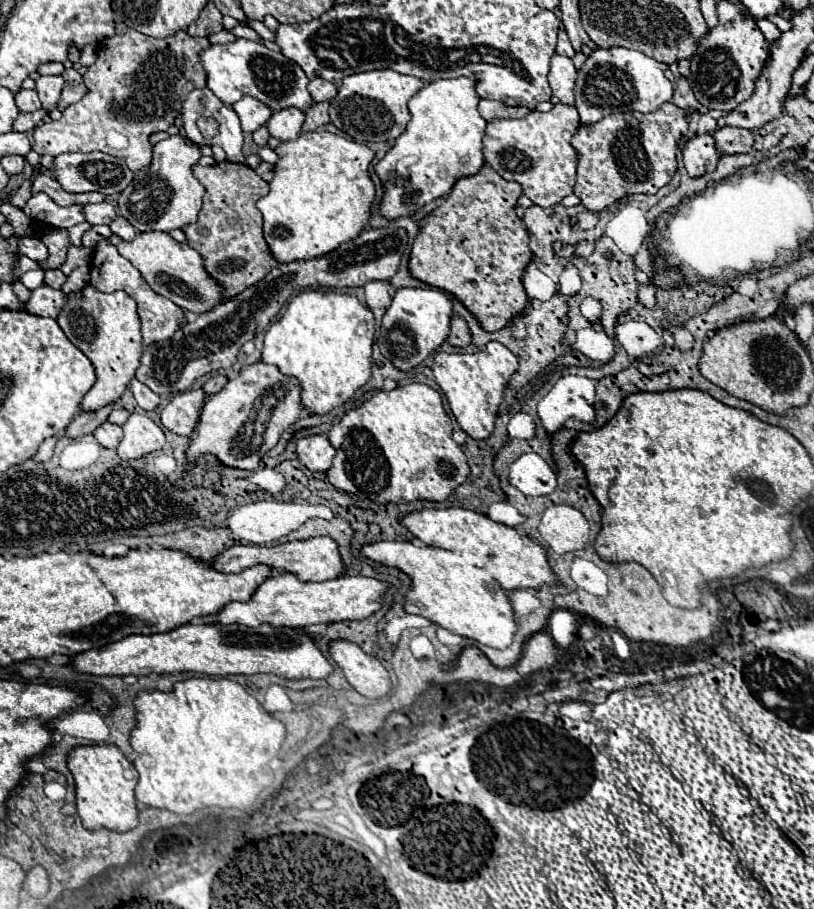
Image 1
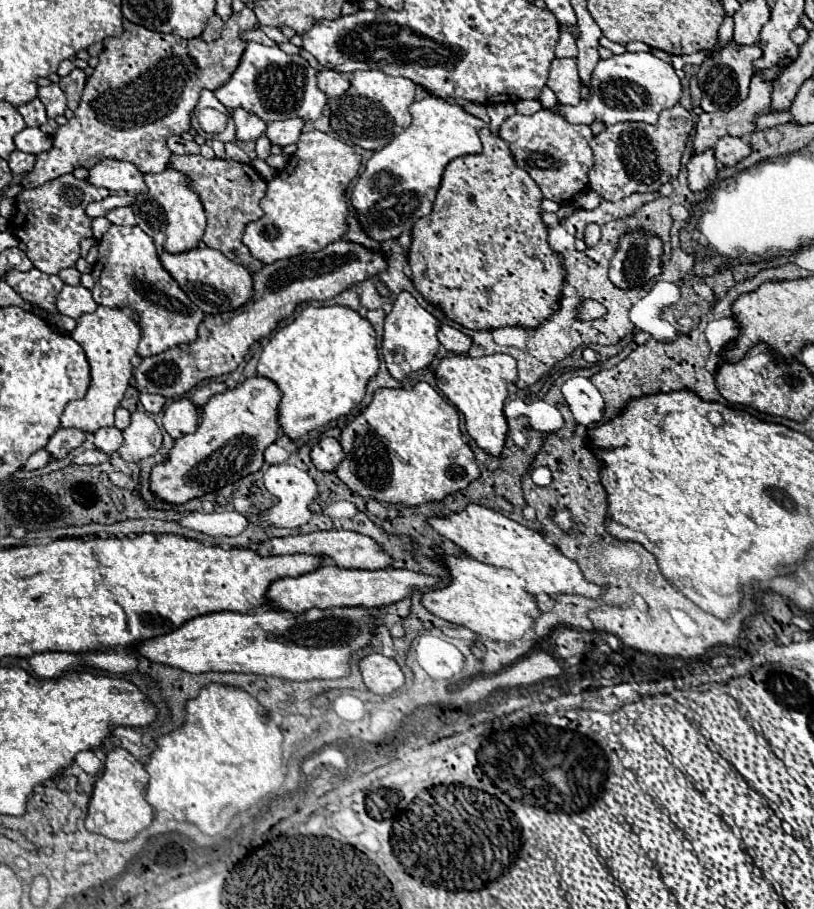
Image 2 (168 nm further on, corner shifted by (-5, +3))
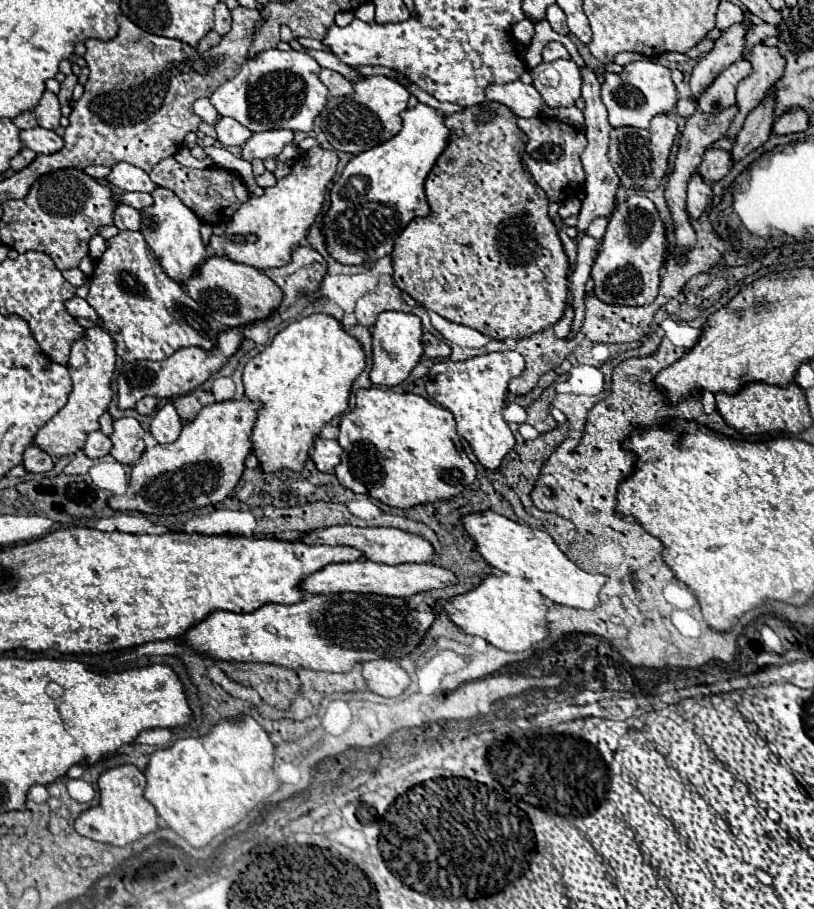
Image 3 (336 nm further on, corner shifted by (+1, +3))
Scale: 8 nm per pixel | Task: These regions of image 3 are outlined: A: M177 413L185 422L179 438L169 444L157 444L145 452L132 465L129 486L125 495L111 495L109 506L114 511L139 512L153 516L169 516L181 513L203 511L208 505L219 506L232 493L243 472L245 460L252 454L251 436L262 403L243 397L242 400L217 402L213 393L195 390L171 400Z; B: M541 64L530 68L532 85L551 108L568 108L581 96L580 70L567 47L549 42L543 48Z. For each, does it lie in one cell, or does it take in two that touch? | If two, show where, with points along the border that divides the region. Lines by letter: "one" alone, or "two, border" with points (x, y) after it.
A: two, border (216, 401), (205, 405), (195, 417), (185, 422)
B: two, border (571, 59), (557, 58), (543, 62)

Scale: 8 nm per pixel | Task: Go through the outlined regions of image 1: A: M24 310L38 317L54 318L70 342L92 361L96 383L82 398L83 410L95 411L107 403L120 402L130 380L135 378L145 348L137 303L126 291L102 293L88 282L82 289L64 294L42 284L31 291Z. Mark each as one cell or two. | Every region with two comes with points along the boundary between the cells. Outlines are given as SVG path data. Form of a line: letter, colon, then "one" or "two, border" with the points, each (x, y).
A: two, border (67, 294), (65, 303), (59, 310), (55, 320)

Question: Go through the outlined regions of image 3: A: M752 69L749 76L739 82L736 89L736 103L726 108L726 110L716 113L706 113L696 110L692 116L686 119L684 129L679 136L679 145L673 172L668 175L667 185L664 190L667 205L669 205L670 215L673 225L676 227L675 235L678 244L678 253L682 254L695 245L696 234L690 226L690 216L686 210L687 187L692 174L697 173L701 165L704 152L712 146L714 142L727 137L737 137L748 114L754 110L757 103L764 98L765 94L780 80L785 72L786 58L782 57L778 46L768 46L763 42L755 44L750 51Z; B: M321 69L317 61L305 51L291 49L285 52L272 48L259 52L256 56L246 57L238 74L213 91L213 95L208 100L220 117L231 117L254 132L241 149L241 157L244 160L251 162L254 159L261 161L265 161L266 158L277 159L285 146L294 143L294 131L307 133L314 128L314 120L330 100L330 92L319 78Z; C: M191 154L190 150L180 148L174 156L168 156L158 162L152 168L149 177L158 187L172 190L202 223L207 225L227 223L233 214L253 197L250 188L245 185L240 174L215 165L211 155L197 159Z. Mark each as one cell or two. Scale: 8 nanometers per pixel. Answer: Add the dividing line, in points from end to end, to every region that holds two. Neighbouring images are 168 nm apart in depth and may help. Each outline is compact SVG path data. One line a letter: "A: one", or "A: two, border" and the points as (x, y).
A: two, border (736, 102), (737, 111), (728, 126), (726, 134)
B: two, border (293, 131), (287, 128), (275, 128), (254, 133)
C: two, border (174, 156), (185, 166), (203, 168), (214, 165)

